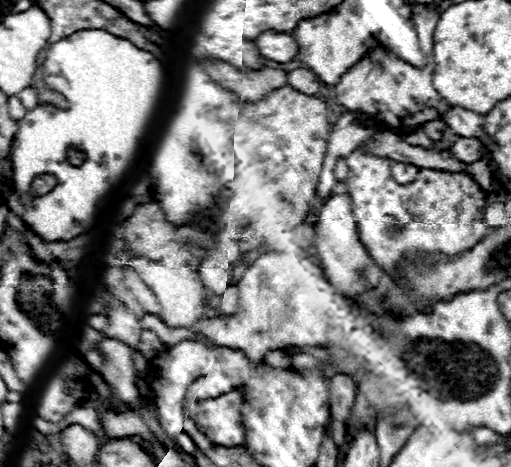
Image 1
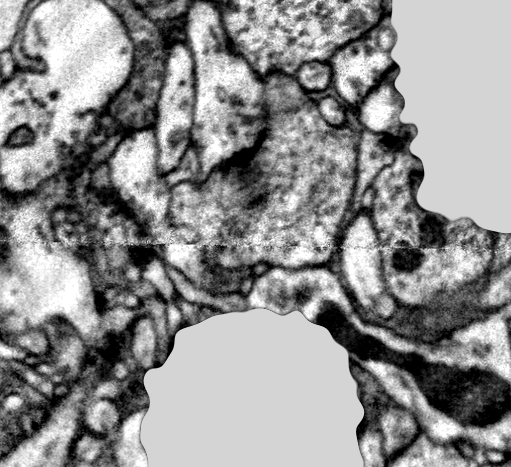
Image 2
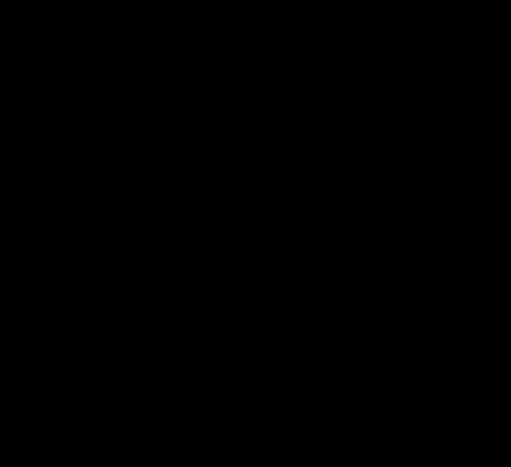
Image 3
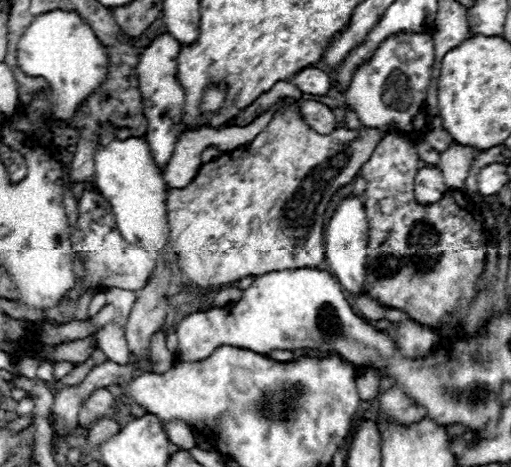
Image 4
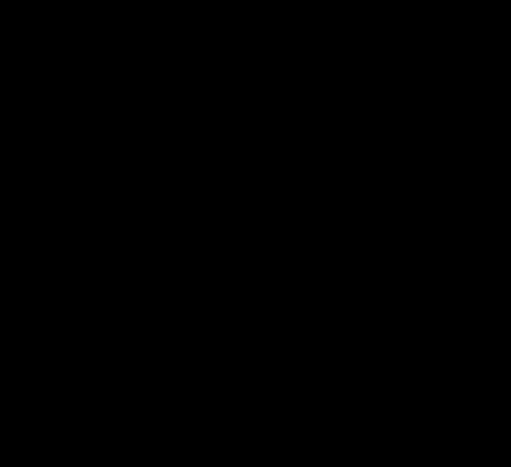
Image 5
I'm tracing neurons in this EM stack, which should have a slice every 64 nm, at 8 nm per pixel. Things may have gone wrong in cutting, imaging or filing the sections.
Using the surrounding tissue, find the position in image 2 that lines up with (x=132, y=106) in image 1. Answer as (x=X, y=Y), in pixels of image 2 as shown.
(x=101, y=62)

